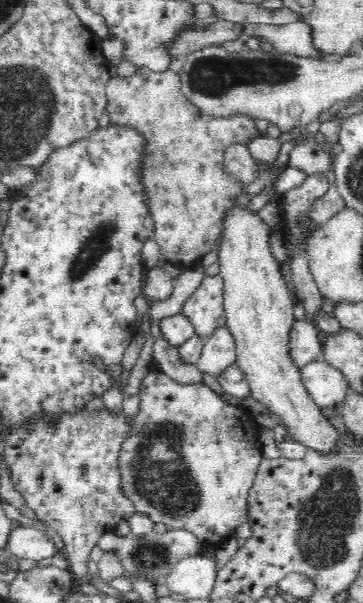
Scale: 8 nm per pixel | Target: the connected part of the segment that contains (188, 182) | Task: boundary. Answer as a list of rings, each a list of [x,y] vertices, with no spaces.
[[[137,66],[130,77],[110,77],[106,87],[106,116],[111,126],[131,128],[144,139],[144,156],[140,164],[140,185],[144,203],[153,231],[151,236],[160,246],[161,257],[172,261],[178,268],[191,267],[213,250],[220,236],[227,213],[237,205],[243,186],[224,171],[224,153],[232,145],[245,145],[254,136],[264,136],[258,131],[253,118],[248,115],[215,117],[203,115],[192,106],[180,90],[179,73],[168,69],[156,72],[148,67]]]

